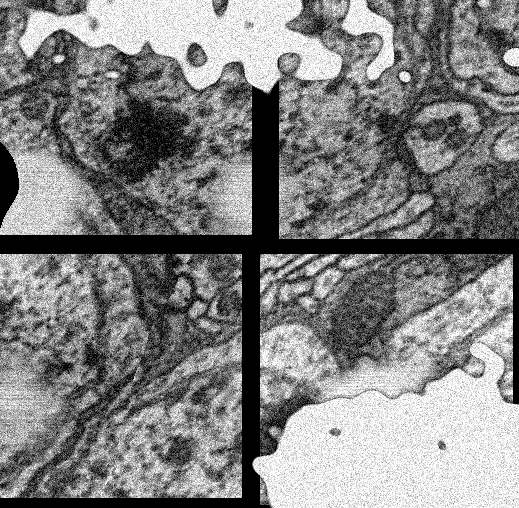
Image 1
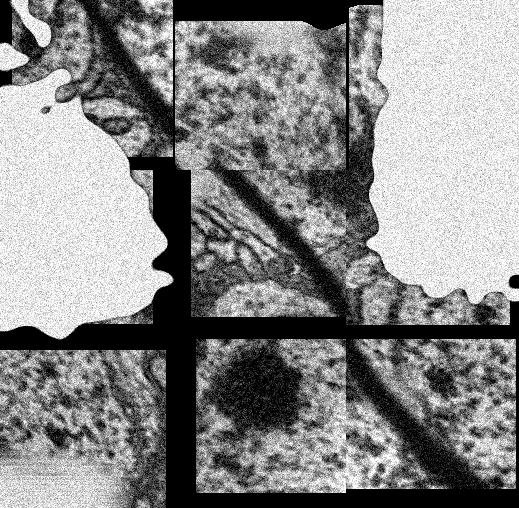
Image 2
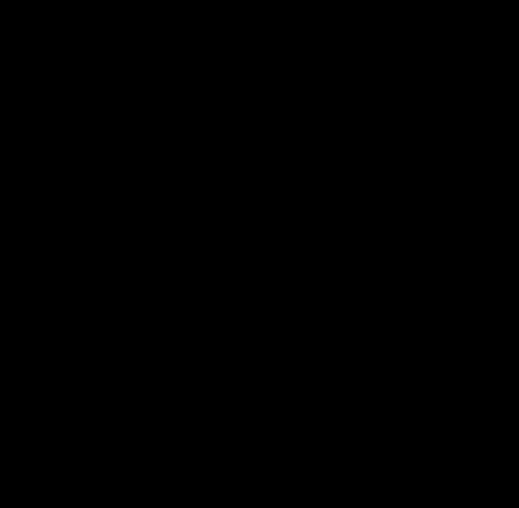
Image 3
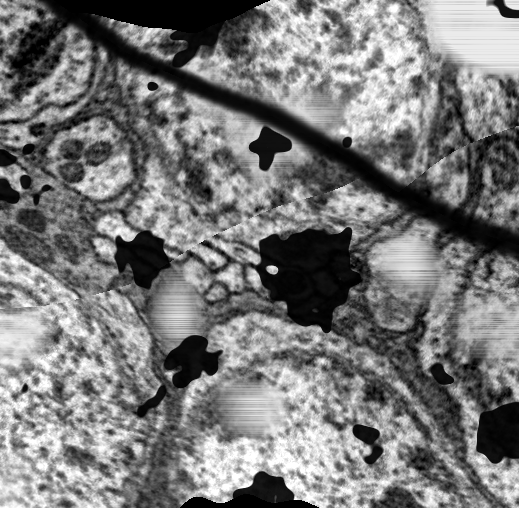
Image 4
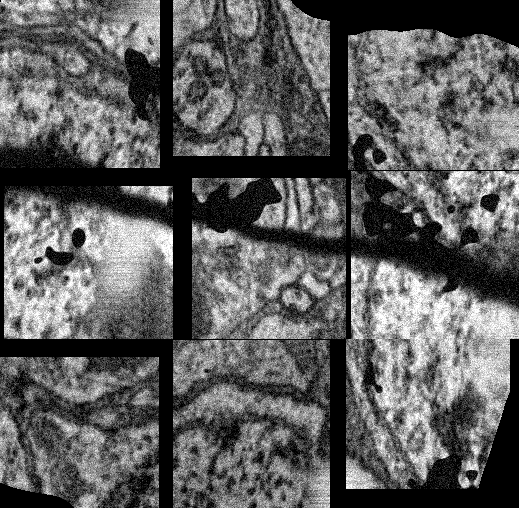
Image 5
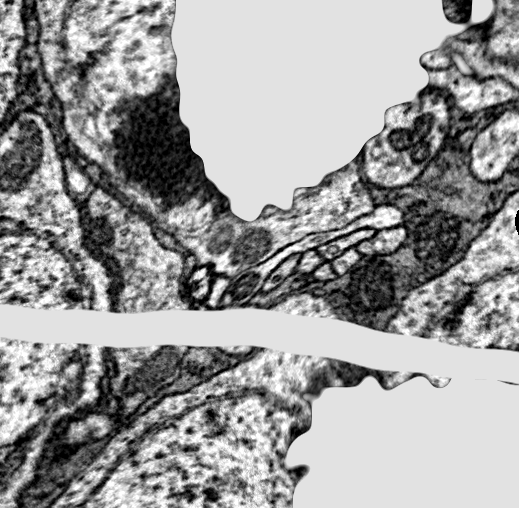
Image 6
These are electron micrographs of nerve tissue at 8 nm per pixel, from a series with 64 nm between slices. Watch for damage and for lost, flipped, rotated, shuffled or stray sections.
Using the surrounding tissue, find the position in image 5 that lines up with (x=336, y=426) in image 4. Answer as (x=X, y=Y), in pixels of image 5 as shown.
(x=419, y=337)

